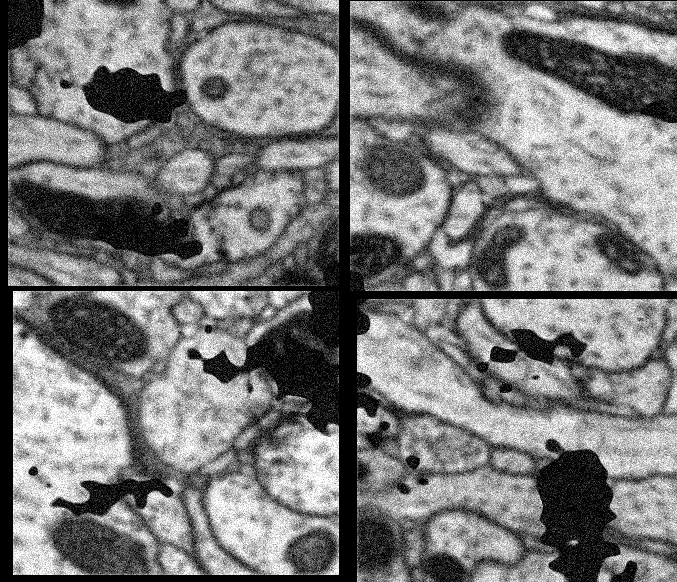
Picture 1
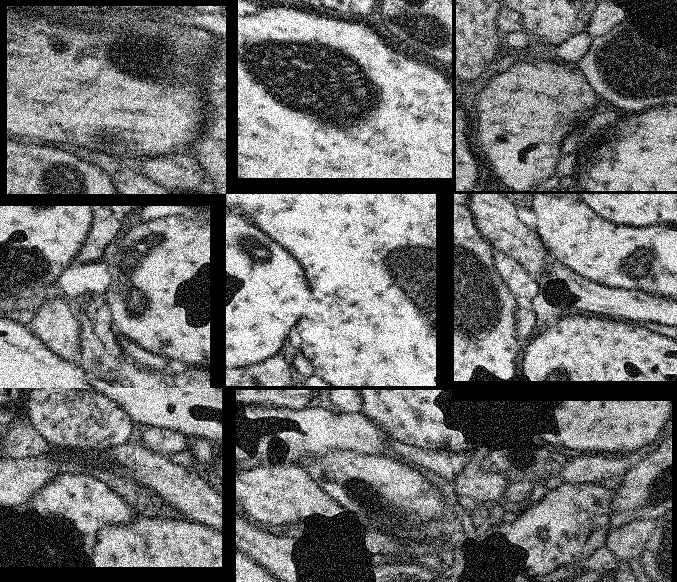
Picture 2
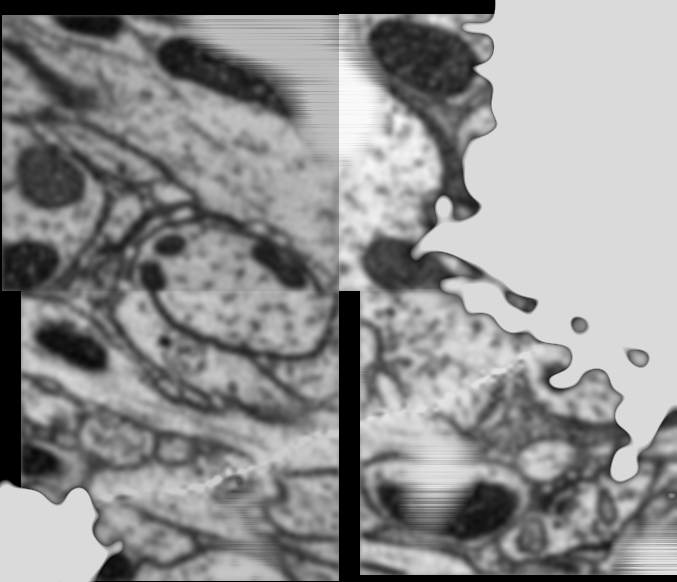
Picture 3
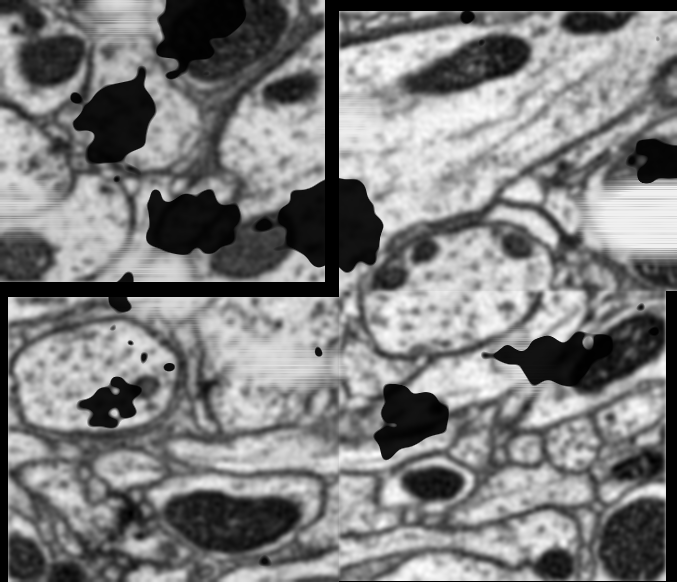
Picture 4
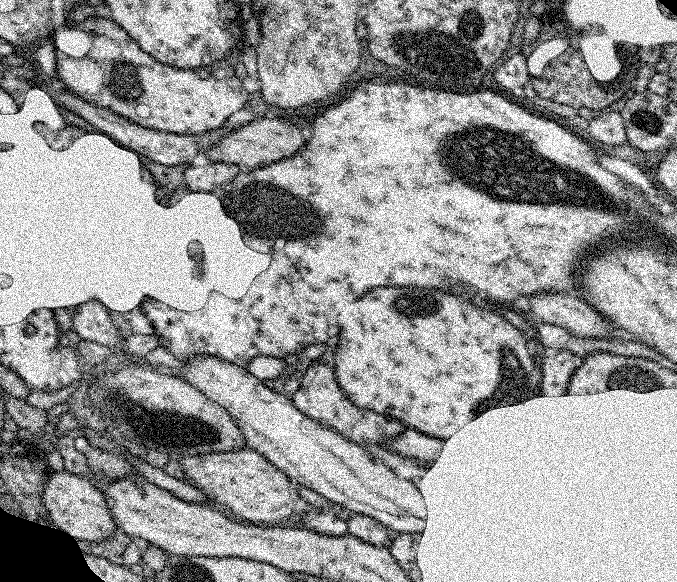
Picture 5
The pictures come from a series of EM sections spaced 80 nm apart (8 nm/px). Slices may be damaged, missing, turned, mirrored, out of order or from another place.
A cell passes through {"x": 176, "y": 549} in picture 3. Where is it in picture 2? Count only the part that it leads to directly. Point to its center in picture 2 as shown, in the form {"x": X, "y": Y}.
{"x": 72, "y": 508}

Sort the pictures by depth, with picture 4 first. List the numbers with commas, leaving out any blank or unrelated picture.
4, 3, 1, 5, 2

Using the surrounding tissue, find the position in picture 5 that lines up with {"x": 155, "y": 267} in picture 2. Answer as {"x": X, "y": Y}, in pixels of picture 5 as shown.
{"x": 488, "y": 372}

